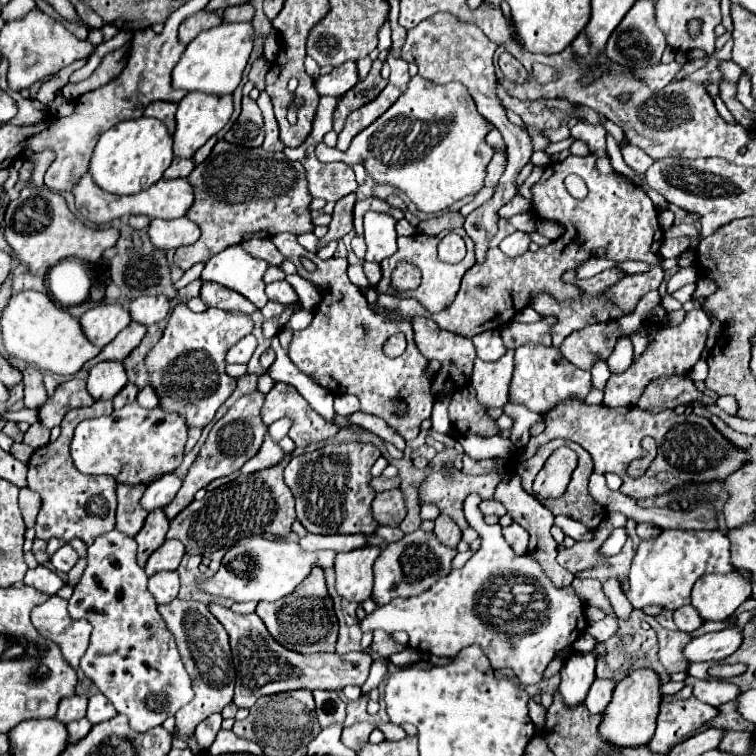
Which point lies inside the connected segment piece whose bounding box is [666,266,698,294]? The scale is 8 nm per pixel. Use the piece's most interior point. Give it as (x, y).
(685, 275)

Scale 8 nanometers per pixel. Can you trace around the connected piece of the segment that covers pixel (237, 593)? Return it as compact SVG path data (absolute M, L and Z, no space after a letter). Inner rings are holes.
M250 536L236 546L232 546L226 556L222 558L222 566L218 574L200 584L202 590L214 596L226 596L236 602L250 602L250 600L266 600L274 602L290 594L310 572L314 566L332 568L336 552L321 550L321 552L306 552L300 548L298 540L292 538L264 538L264 536ZM234 560L236 560L236 574L234 574Z

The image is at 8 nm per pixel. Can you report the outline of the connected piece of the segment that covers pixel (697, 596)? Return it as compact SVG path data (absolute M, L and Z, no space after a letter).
M732 572L732 574L706 574L704 578L698 578L696 586L692 588L692 606L698 610L698 614L704 618L704 620L726 620L730 618L736 608L746 602L752 594L752 588L750 588L750 582L746 578L742 578L738 572Z

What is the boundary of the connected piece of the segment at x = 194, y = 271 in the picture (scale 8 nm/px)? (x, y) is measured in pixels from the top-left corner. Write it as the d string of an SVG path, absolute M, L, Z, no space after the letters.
M196 264L196 266L192 266L192 268L188 268L186 272L184 272L184 276L174 284L178 290L180 288L184 288L186 284L190 284L192 280L196 280L196 278L200 278L200 272L202 272L202 268L204 268L204 264Z

